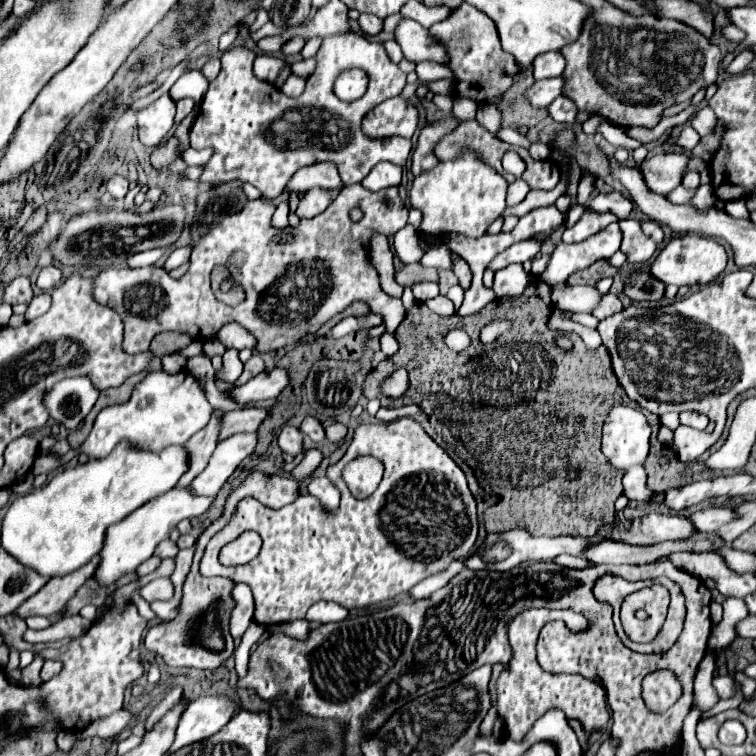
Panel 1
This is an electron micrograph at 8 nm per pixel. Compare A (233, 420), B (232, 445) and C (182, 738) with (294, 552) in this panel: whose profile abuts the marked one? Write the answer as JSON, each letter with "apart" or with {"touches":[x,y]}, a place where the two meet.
{"A":"apart","B":"apart","C":"apart"}

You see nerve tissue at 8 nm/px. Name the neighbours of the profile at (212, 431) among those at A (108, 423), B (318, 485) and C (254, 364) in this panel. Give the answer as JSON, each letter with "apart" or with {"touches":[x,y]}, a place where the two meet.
{"A":{"touches":[201,428]},"B":"apart","C":"apart"}

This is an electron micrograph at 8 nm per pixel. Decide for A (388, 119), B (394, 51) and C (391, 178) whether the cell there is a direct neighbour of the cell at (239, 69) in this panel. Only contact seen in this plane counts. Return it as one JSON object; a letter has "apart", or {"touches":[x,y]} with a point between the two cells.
{"A":{"touches":[381,136]},"B":{"touches":[388,55]},"C":{"touches":[378,163]}}

